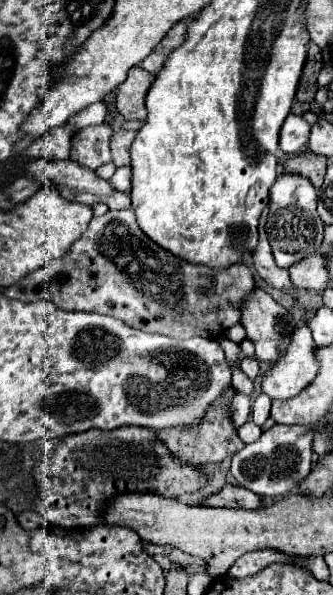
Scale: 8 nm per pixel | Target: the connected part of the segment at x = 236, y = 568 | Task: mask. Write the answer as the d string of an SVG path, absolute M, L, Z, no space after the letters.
M258 549L258 551L242 555L228 569L228 575L232 575L232 577L248 577L248 575L254 575L254 573L262 571L262 567L268 567L270 563L290 563L290 561L292 561L292 557L286 555L286 553L280 555L278 551L272 551L272 549Z

